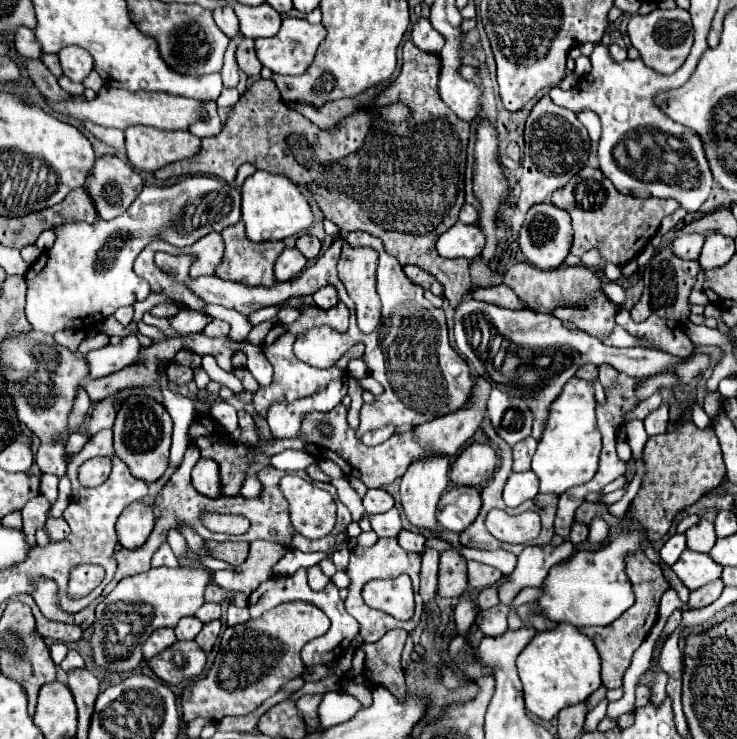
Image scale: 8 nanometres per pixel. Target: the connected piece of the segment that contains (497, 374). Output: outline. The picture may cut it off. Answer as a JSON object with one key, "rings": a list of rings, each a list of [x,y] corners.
{"rings":[[[469,295],[455,307],[453,321],[457,349],[461,355],[467,357],[469,363],[473,363],[477,375],[481,375],[493,387],[499,387],[507,395],[523,395],[535,417],[531,433],[535,441],[539,441],[545,431],[553,401],[561,395],[565,383],[577,373],[581,365],[593,363],[599,367],[607,363],[619,373],[639,379],[671,369],[683,383],[691,383],[709,367],[711,361],[707,353],[695,353],[693,357],[677,359],[675,355],[657,349],[607,347],[597,337],[591,337],[581,329],[565,327],[563,321],[557,319],[553,313],[537,313],[531,309],[505,309],[491,303],[475,301]]]}

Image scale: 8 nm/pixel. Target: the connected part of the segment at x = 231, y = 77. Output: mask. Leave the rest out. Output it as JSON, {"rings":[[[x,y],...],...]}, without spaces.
{"rings":[[[233,37],[229,41],[229,47],[225,51],[225,63],[223,63],[223,69],[221,69],[221,77],[223,77],[223,85],[225,87],[235,87],[239,83],[239,67],[237,67],[237,59],[235,59],[235,49],[237,49],[237,43],[241,41],[241,37]]]}

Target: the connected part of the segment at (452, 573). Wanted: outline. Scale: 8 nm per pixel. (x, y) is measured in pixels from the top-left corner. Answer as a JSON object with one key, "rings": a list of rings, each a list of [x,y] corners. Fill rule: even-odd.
{"rings":[[[451,547],[441,553],[439,561],[439,595],[459,597],[467,589],[467,561],[459,549]]]}

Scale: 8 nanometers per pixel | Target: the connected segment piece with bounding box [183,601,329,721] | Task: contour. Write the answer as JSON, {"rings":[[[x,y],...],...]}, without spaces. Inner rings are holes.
{"rings":[[[303,601],[281,603],[277,609],[271,609],[259,619],[227,627],[221,637],[215,665],[207,677],[197,683],[193,681],[183,689],[183,719],[193,721],[197,717],[209,717],[219,721],[227,715],[249,715],[287,681],[301,677],[305,667],[299,651],[311,639],[325,635],[327,629],[327,615],[323,615],[315,605]]]}

